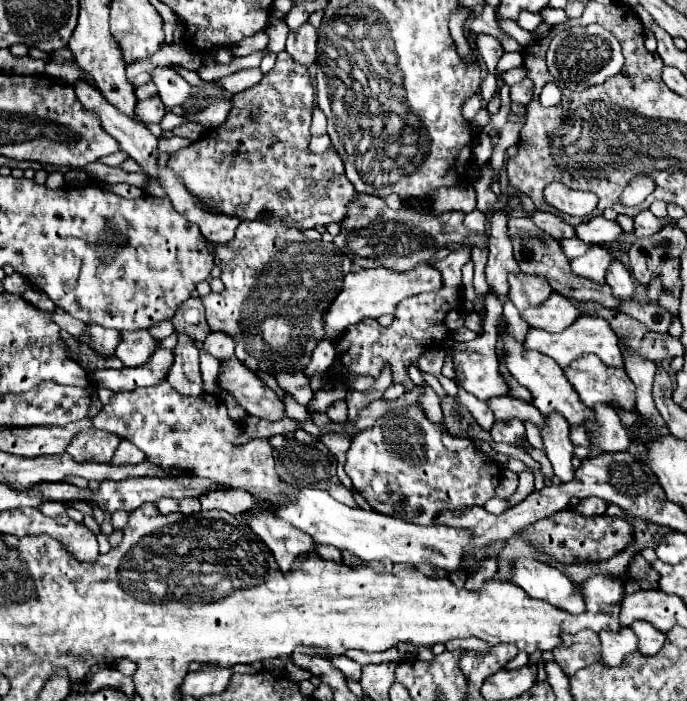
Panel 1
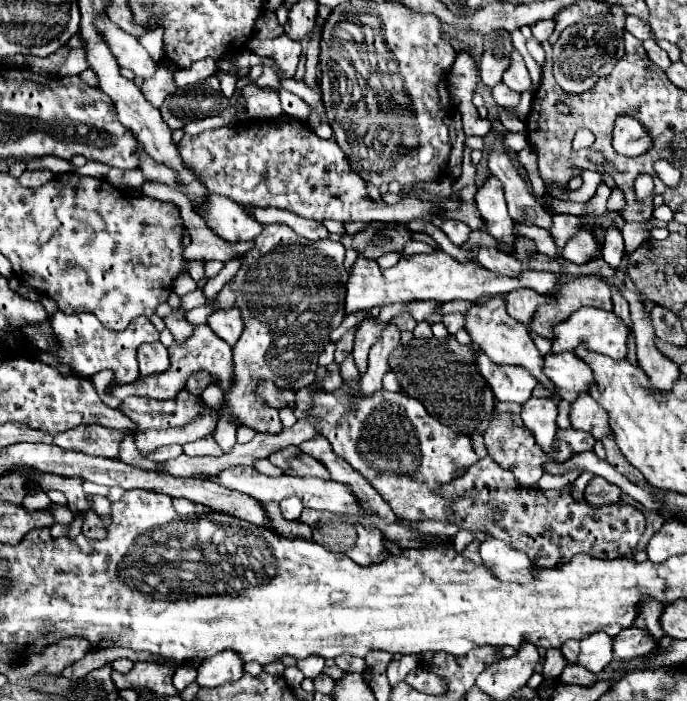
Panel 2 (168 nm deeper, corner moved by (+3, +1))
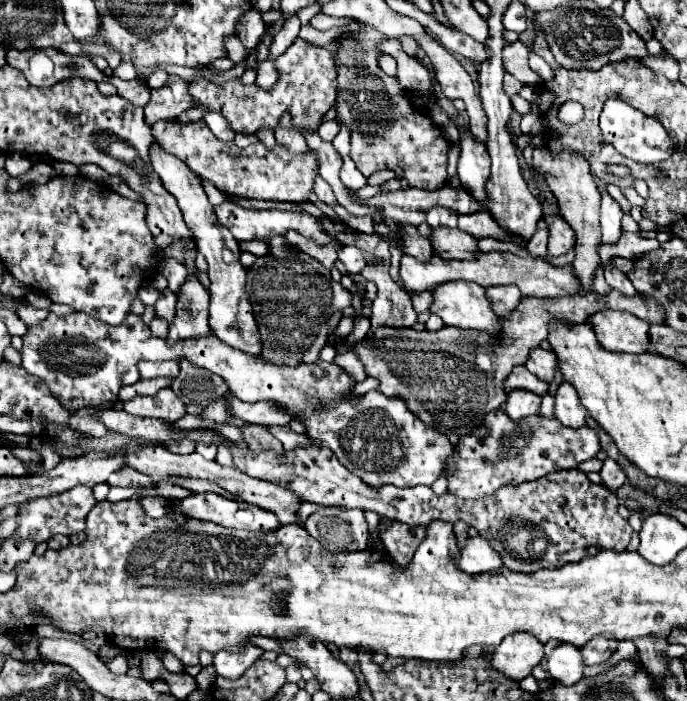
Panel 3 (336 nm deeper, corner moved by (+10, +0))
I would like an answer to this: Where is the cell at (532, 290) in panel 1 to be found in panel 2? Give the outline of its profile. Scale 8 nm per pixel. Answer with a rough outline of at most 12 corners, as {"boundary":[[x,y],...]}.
{"boundary":[[481,247],[477,261],[489,271],[519,277],[523,267],[509,253]]}

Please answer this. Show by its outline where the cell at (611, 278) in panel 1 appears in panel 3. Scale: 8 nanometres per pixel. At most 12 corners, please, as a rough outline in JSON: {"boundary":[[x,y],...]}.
{"boundary":[[600,192],[602,242],[618,242],[622,228],[620,204]]}

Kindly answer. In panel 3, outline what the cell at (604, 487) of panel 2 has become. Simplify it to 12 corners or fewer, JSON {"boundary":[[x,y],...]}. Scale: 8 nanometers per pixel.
{"boundary":[[612,458],[604,460],[600,476],[616,492],[626,482],[624,470]]}

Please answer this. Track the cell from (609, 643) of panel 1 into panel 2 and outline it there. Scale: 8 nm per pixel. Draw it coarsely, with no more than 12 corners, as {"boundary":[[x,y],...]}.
{"boundary":[[599,631],[581,641],[577,665],[591,673],[613,661],[613,637]]}

